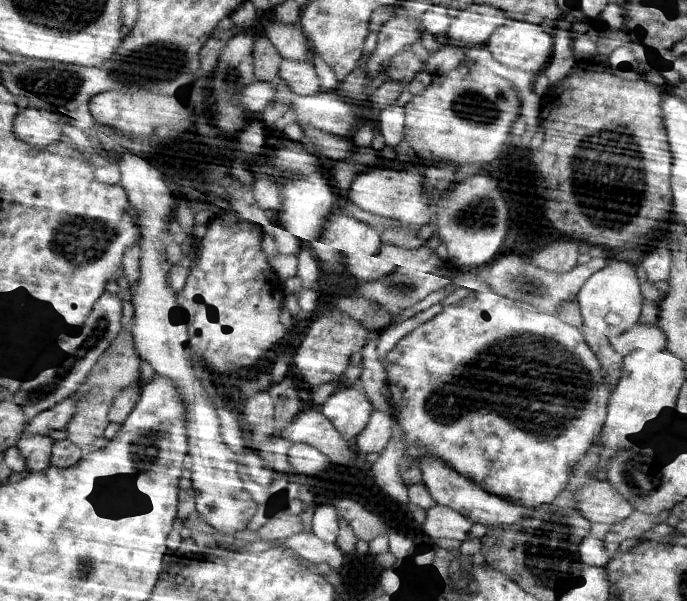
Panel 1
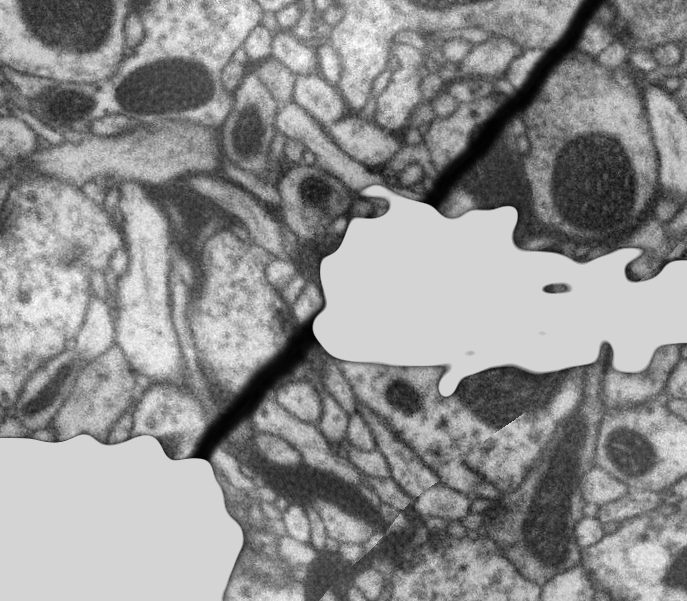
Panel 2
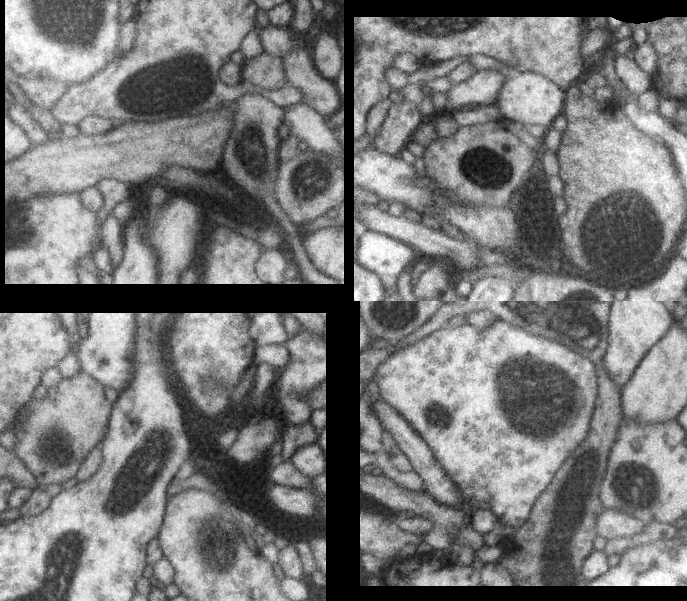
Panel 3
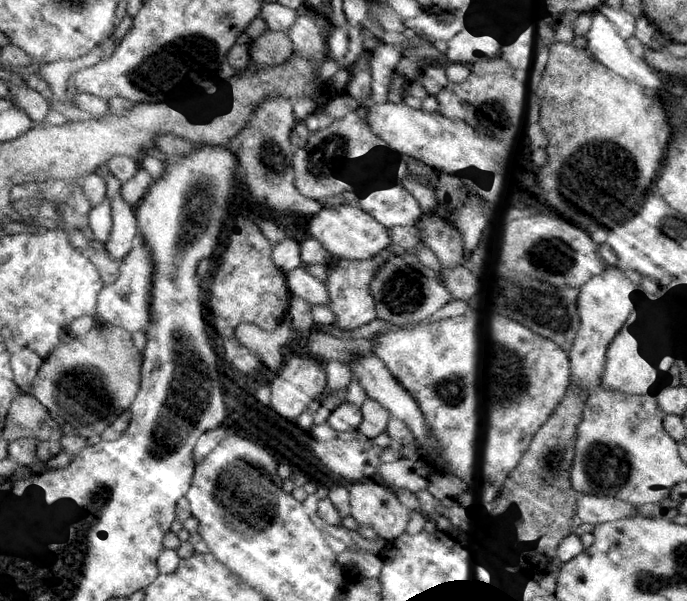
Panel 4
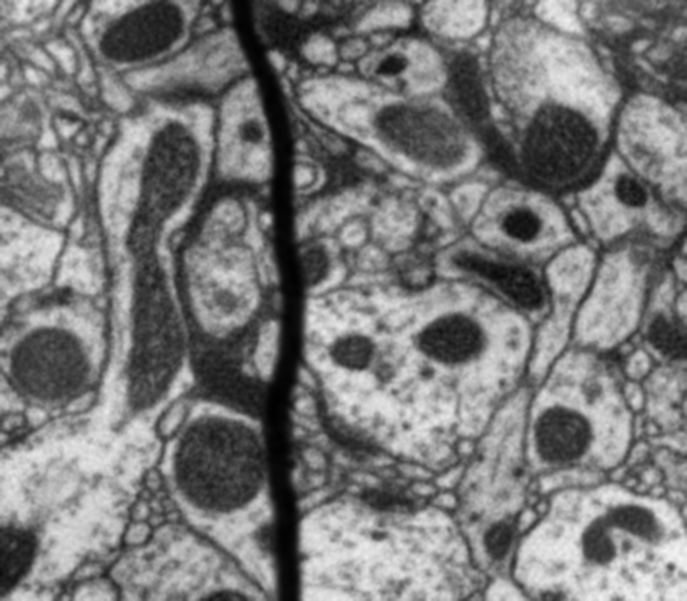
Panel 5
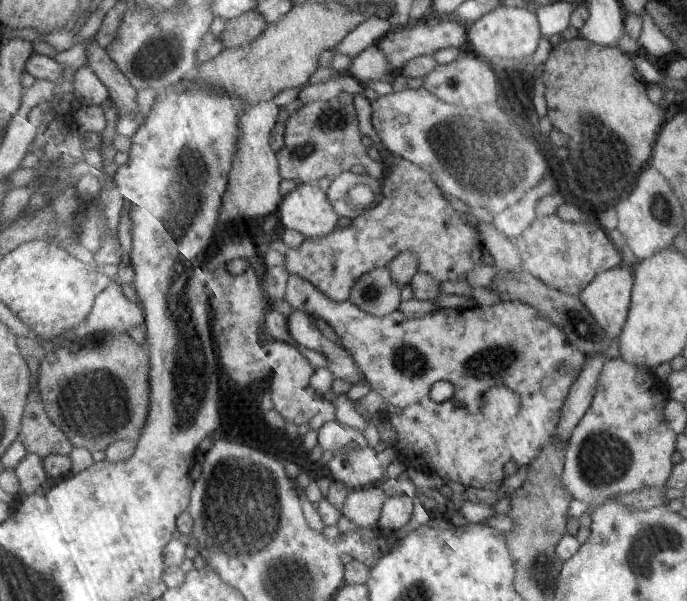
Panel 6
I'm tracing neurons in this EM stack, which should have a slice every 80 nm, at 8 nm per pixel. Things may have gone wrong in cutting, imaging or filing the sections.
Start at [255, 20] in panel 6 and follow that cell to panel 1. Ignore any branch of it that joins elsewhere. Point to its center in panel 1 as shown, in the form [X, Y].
[268, 61]

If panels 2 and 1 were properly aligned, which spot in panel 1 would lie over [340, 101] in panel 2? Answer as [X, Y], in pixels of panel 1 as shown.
[323, 74]

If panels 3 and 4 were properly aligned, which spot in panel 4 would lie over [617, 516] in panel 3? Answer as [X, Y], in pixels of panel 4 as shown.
[593, 497]

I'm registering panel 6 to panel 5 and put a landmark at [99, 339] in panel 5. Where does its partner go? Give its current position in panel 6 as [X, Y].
[138, 379]

